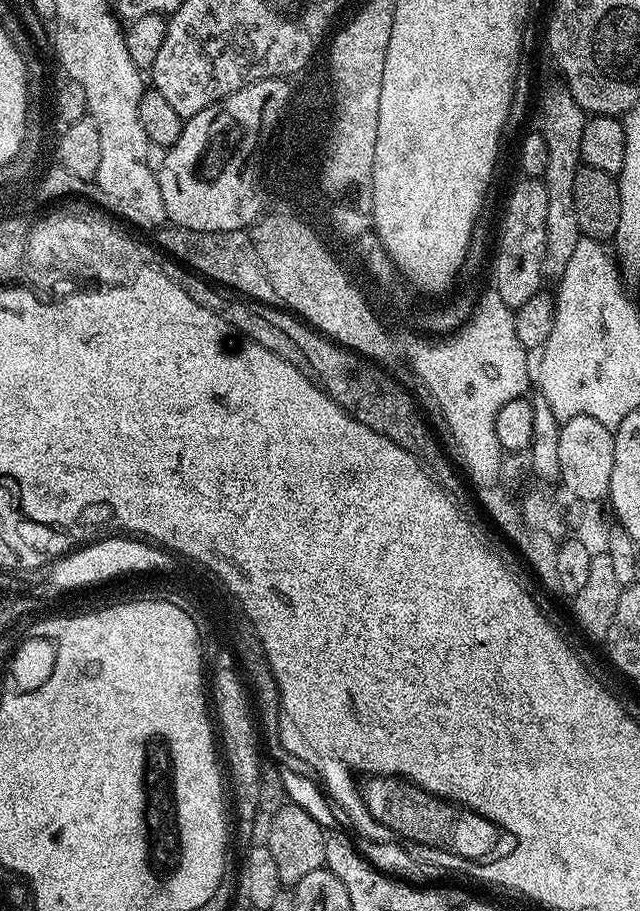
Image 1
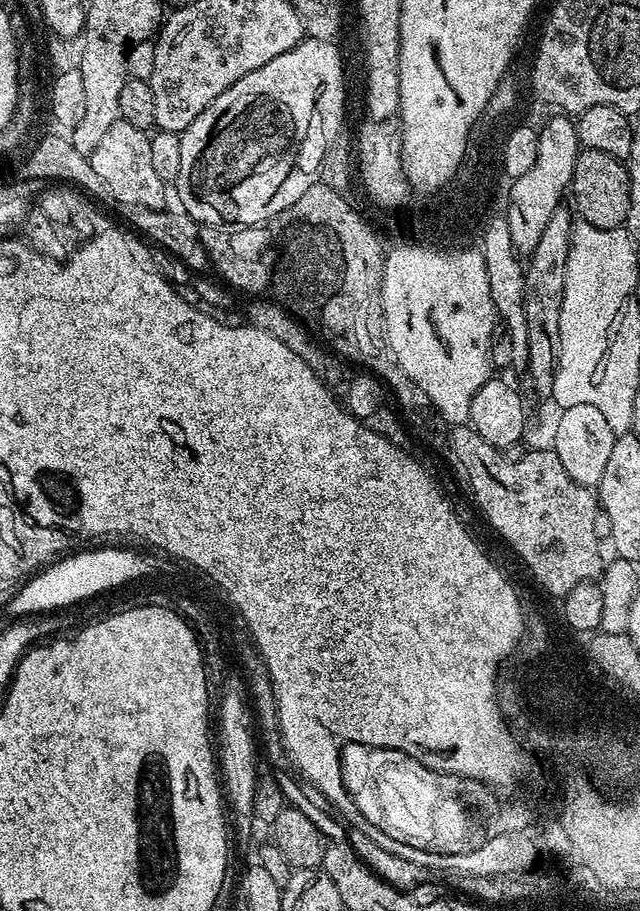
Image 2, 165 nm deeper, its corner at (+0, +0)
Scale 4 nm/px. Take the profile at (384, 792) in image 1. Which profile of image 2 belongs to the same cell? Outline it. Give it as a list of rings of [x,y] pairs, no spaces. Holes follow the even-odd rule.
[[[369,744],[345,746],[336,751],[336,776],[340,776],[352,808],[360,812],[359,823],[372,824],[380,836],[388,836],[412,852],[428,852],[428,856],[433,855],[430,848],[439,850],[444,844],[460,844],[460,850],[466,850],[464,840],[456,840],[456,836],[468,836],[464,832],[464,824],[468,824],[464,808],[456,804],[456,796],[440,792],[444,788],[440,772],[422,766],[410,754]]]

